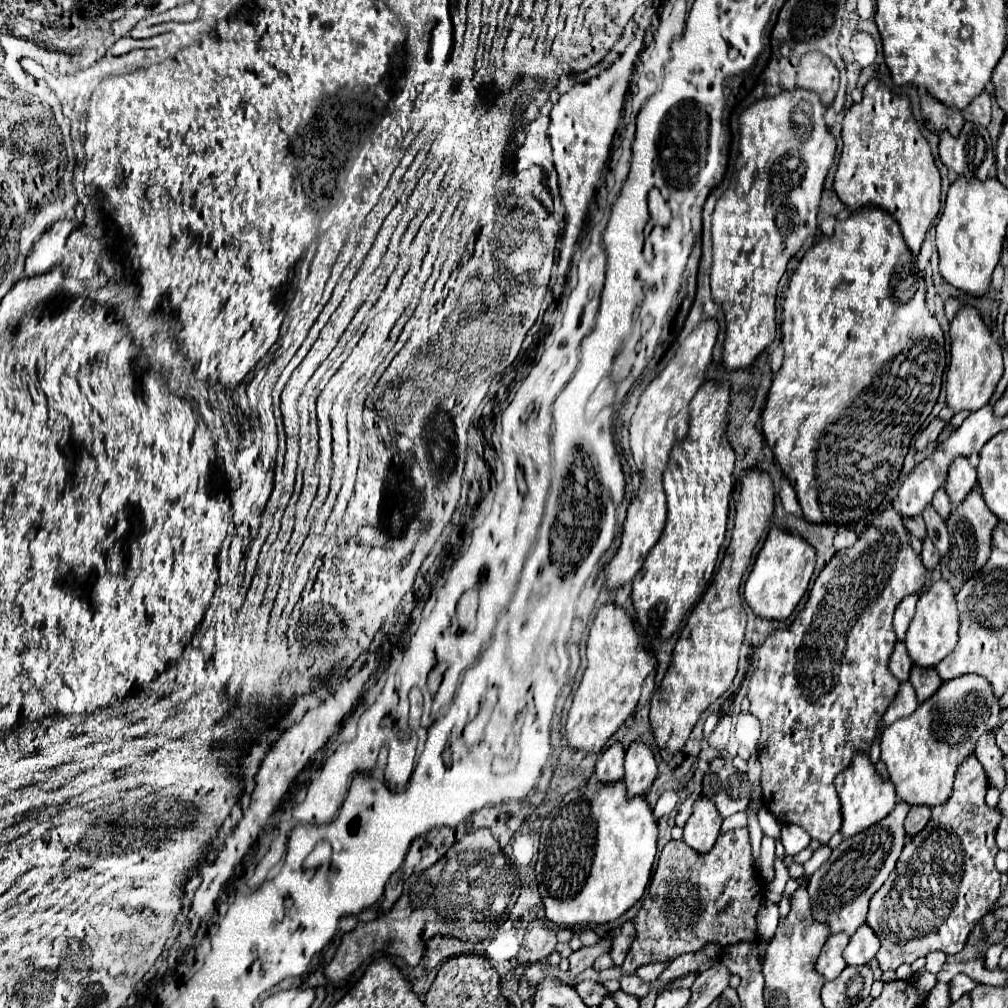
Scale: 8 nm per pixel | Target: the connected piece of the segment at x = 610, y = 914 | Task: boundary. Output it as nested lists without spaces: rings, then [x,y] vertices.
[[[622,780],[614,784],[588,782],[586,786],[568,792],[560,806],[554,808],[542,824],[536,882],[544,900],[546,918],[562,926],[606,924],[620,918],[642,898],[646,884],[650,882],[652,864],[658,852],[656,842],[658,824],[650,804],[644,796],[626,798],[626,786]]]

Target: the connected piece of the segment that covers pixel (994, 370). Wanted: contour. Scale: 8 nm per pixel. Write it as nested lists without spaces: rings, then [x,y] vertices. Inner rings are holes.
[[[962,306],[950,322],[950,370],[946,382],[946,402],[954,412],[978,410],[988,404],[992,392],[996,390],[1004,366],[998,340],[992,336],[984,324],[982,314],[974,306]]]

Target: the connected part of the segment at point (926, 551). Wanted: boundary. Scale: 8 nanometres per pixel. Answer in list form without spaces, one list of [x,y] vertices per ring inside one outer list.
[[[924,538],[922,540],[922,562],[924,562],[924,566],[928,568],[928,570],[932,570],[936,564],[938,564],[938,560],[940,560],[940,556],[938,556],[938,550],[936,550],[936,546],[932,544],[932,540],[930,538]]]

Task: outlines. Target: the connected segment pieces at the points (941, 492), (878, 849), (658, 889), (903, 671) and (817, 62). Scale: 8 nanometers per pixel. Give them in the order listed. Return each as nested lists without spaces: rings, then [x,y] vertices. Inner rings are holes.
[[[938,488],[938,492],[936,492],[934,498],[932,498],[932,506],[934,506],[934,510],[936,510],[944,520],[950,516],[950,512],[952,512],[952,502],[948,500],[948,494],[946,494],[944,488]]]
[[[898,800],[896,808],[884,820],[848,840],[842,840],[842,844],[832,850],[830,860],[810,876],[808,894],[814,918],[826,922],[830,926],[830,934],[846,932],[852,936],[856,928],[866,922],[870,896],[886,882],[904,848],[904,820],[908,810],[910,806],[904,800]]]
[[[734,828],[720,834],[714,848],[706,854],[694,852],[682,840],[670,840],[658,858],[656,872],[652,876],[648,894],[640,912],[636,914],[636,938],[630,946],[630,952],[620,968],[610,968],[598,972],[600,982],[620,978],[620,974],[634,974],[634,970],[642,964],[650,962],[664,962],[676,958],[686,952],[698,952],[702,946],[714,942],[720,946],[732,946],[742,940],[756,940],[756,912],[764,900],[764,884],[756,882],[752,870],[752,852],[750,852],[750,836],[748,828]]]
[[[896,642],[894,652],[892,652],[892,656],[890,656],[888,668],[890,668],[890,672],[894,674],[894,678],[898,678],[900,682],[908,680],[910,668],[912,668],[912,660],[910,660],[910,656],[908,656],[908,652],[906,652],[904,642]]]
[[[808,52],[798,66],[798,88],[818,92],[822,104],[828,108],[838,90],[838,70],[822,52]]]

